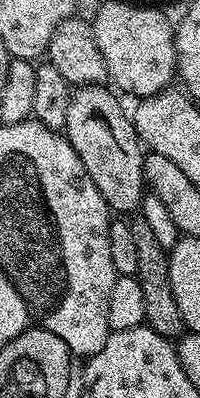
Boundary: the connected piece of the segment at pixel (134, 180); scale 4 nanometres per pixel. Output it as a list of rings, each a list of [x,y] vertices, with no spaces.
[[[103,84],[76,87],[71,93],[65,135],[73,150],[77,150],[81,166],[85,166],[89,178],[93,178],[93,186],[101,190],[101,198],[105,198],[112,213],[138,213],[145,195],[143,178],[145,148],[139,135],[135,133],[128,109],[127,112],[123,109],[123,104],[118,98],[120,99],[110,87]]]

